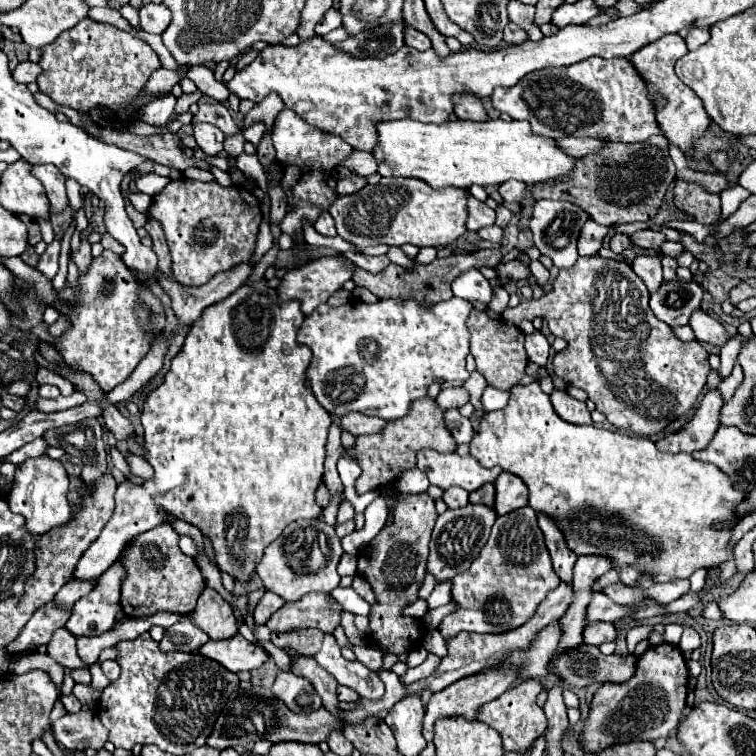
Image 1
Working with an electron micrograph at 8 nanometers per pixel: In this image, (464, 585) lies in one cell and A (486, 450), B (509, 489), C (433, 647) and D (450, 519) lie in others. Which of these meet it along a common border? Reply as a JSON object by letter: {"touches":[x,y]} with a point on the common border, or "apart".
{"A":{"touches":[533,509]},"B":{"touches":[512,511]},"C":{"touches":[441,636]},"D":{"touches":[479,552]}}

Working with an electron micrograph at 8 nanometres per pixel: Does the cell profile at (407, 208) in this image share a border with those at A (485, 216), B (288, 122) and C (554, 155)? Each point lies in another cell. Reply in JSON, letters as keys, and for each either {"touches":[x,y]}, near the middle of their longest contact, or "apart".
{"A":{"touches":[466,212]},"B":{"touches":[331,202]},"C":{"touches":[425,182]}}

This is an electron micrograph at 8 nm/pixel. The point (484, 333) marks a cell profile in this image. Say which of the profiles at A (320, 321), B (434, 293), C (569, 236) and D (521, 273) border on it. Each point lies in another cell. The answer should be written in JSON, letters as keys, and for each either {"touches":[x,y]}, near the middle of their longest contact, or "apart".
{"A":{"touches":[468,330]},"B":"apart","C":"apart","D":"apart"}

